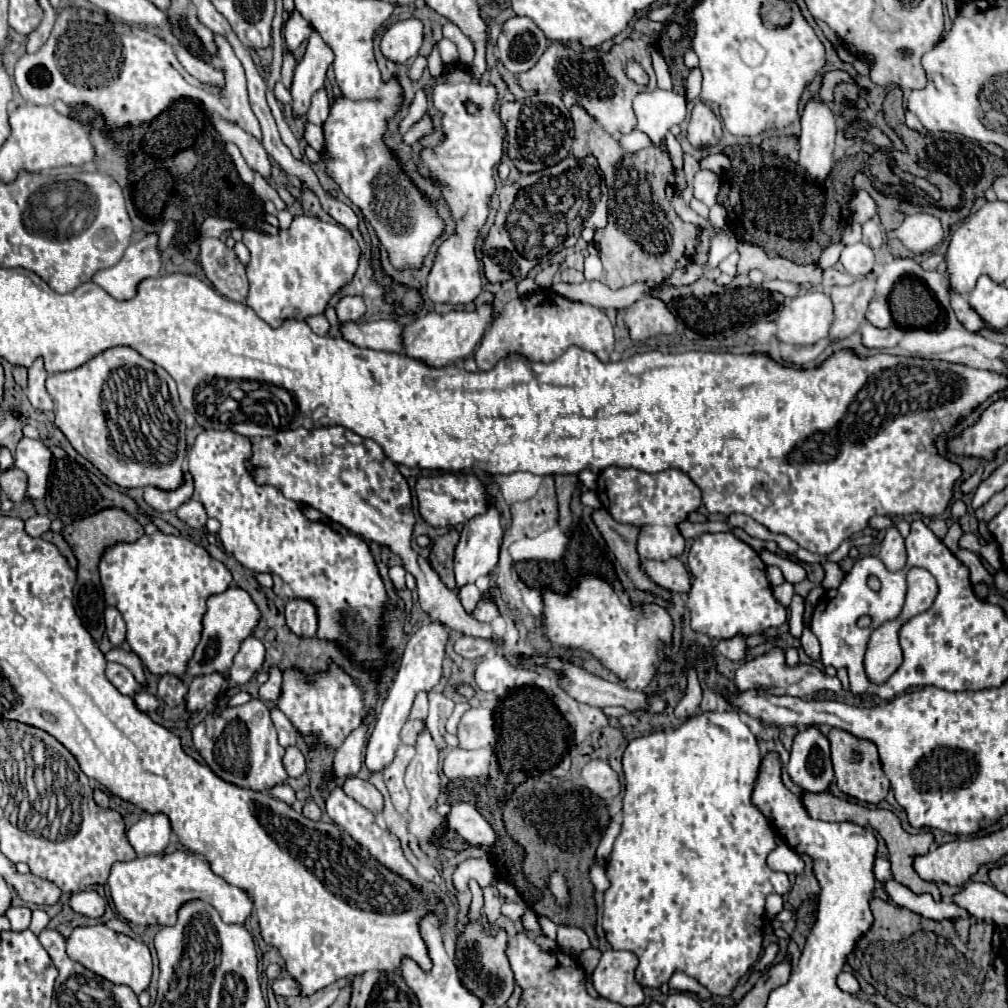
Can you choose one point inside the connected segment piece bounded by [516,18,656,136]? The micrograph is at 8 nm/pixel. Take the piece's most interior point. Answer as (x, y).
(597, 81)

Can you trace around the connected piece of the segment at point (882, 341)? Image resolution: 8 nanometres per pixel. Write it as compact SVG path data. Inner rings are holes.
M864 324L860 328L860 338L862 338L862 344L870 350L886 350L886 348L892 348L900 342L902 338L902 328L898 328L896 324L892 324L890 328L886 330L880 330L880 328L874 328L872 324Z

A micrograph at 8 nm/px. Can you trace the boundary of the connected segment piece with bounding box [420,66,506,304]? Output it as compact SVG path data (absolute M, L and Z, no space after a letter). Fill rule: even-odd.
M454 66L446 76L436 78L432 86L432 100L434 106L444 114L444 142L422 152L424 162L420 164L420 172L442 186L446 202L458 220L458 234L448 236L438 248L436 262L428 276L428 296L432 302L470 304L482 292L474 242L488 216L488 200L494 192L496 166L504 154L502 140L506 136L506 128L494 108L496 88L476 82L472 74L460 66ZM466 102L474 102L478 112L470 114Z

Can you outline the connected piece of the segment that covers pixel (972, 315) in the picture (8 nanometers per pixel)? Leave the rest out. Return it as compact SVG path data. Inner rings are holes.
M952 292L952 294L950 294L950 306L954 308L954 314L956 314L958 322L960 322L966 330L976 332L978 328L988 327L987 324L984 324L984 320L972 310L972 306L968 304L968 300L966 300L964 296Z

